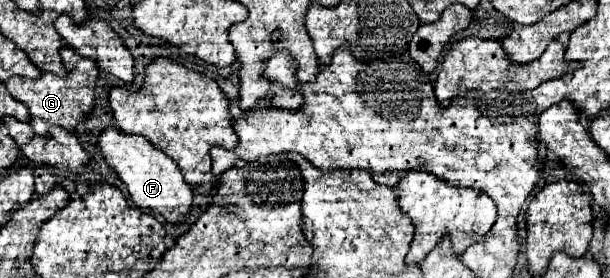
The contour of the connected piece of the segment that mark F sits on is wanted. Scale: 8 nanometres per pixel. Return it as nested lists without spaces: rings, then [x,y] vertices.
[[[109,127],[99,135],[99,147],[105,155],[105,161],[117,171],[121,181],[127,185],[129,195],[137,207],[159,211],[167,219],[167,223],[181,225],[181,217],[187,215],[193,207],[193,191],[185,183],[179,167],[171,157],[155,149],[145,137],[127,135],[115,127]]]

